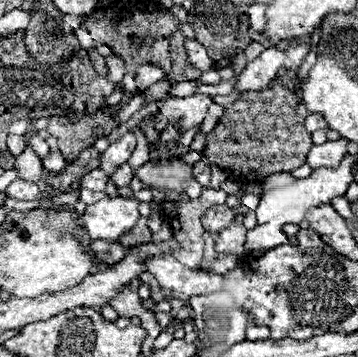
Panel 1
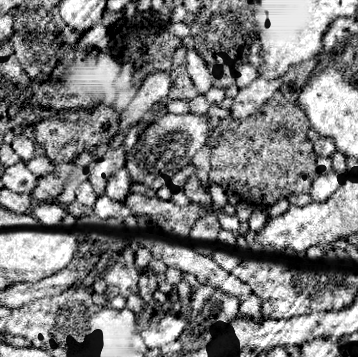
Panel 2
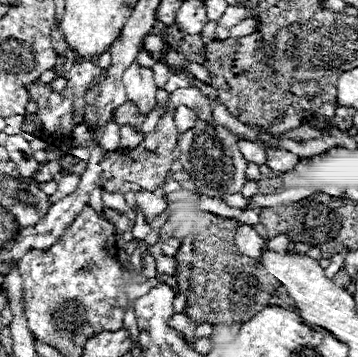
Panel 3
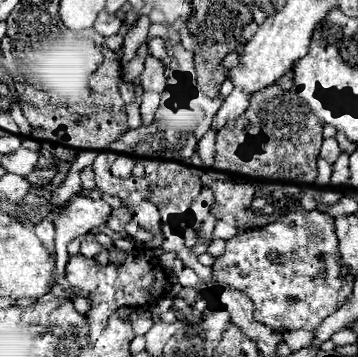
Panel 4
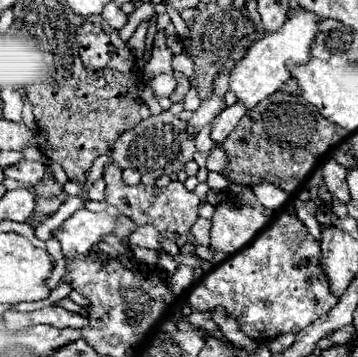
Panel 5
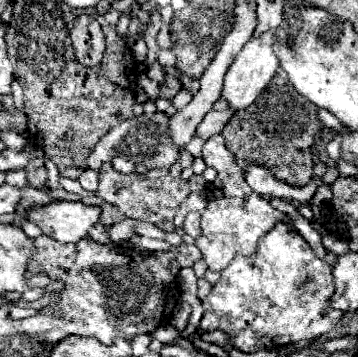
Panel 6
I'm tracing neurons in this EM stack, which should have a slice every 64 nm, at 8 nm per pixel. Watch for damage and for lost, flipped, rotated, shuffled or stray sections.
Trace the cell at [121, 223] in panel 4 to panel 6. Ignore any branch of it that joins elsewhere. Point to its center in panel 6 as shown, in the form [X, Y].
[109, 215]

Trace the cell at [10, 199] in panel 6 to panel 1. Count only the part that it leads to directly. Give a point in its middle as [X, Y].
[21, 191]

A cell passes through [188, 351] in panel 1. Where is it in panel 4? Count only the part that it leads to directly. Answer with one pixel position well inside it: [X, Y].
[156, 338]

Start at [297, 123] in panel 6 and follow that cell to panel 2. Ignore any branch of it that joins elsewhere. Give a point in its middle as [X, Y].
[259, 161]

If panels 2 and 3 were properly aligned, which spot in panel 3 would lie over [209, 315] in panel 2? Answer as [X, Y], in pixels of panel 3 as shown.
[32, 202]

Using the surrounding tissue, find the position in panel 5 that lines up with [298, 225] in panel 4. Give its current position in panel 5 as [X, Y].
[282, 231]

